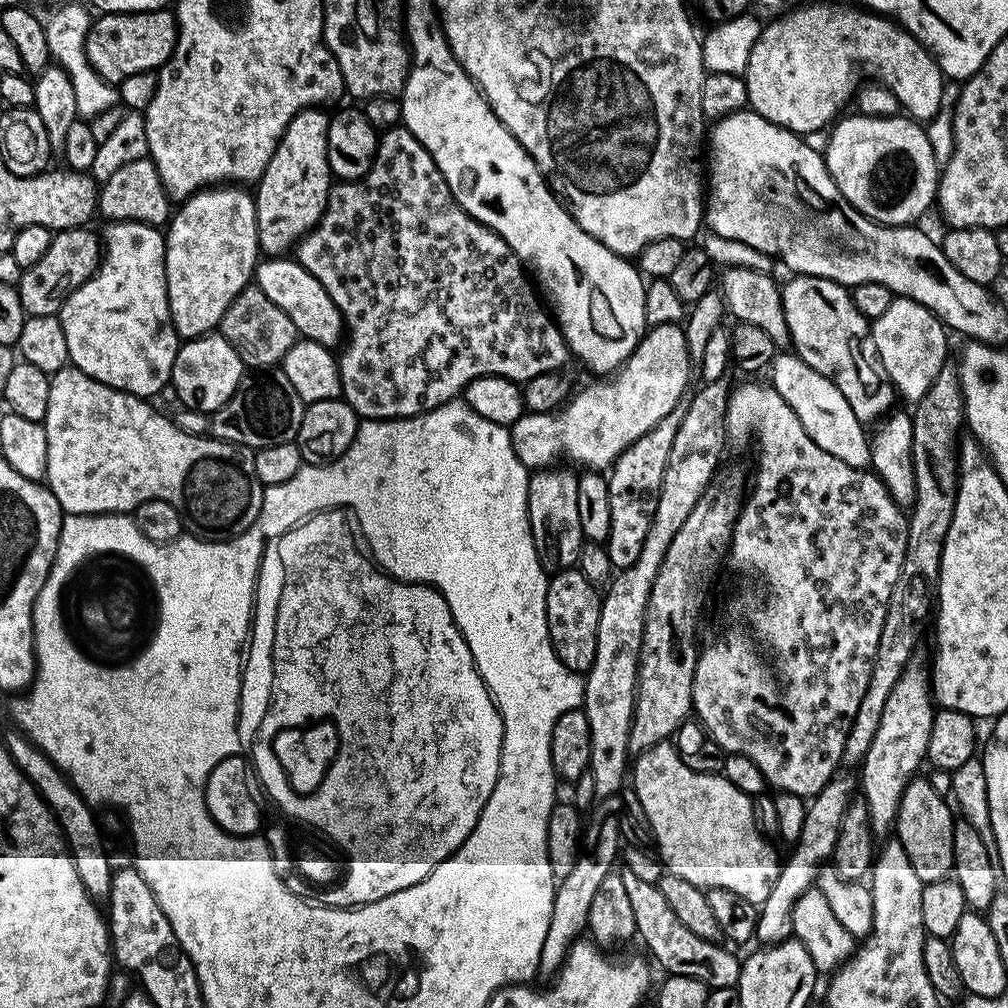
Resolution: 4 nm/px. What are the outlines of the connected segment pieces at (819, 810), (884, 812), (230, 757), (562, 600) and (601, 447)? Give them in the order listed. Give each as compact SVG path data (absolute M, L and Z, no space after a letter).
M843 774L837 775L818 795L811 797L810 803L806 807L806 818L802 822L800 836L794 841L796 848L792 852L789 860L783 861L778 878L774 882L774 890L770 890L770 895L766 902L759 905L760 917L756 923L755 943L760 946L771 946L781 944L793 939L792 915L794 914L794 902L806 894L808 888L816 883L818 869L825 862L831 861L832 851L838 842L838 834L842 826L842 818L846 814L848 805L854 799L858 784Z
M913 662L898 678L890 698L886 698L886 710L882 710L882 722L878 722L878 734L870 742L864 759L859 765L858 784L864 793L862 799L868 807L872 831L877 837L893 831L896 823L896 811L908 781L917 775L920 763L925 763L934 715L934 697L927 667L919 668Z
M245 742L241 748L236 748L236 752L227 753L221 761L208 766L208 773L204 772L204 780L198 784L200 785L199 806L206 806L206 815L214 825L230 837L248 838L261 835L265 827L266 800L262 795L260 776L256 772L256 764L252 760L251 746L248 742Z
M579 567L559 571L548 581L548 593L546 594L548 637L562 666L566 666L572 672L587 674L590 666L594 666L594 654L598 646L601 599L597 585L591 584L580 573Z
M680 324L649 327L628 361L607 378L586 385L559 410L548 413L525 411L518 422L510 426L514 454L518 454L518 462L529 470L549 469L563 461L560 460L563 456L581 464L584 470L611 469L613 462L630 445L658 426L658 422L685 399L691 372L694 372L694 366L688 358L683 327Z

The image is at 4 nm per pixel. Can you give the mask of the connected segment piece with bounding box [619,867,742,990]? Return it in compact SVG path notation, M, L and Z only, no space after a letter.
M625 867L619 869L623 884L630 897L632 909L634 909L634 926L639 943L648 947L647 955L653 961L657 960L670 976L685 976L686 978L698 978L708 989L735 988L740 983L741 957L727 952L715 940L698 938L698 934L690 934L682 922L678 922L674 910L670 910L666 898L662 898L659 887L650 882L642 882L630 870Z

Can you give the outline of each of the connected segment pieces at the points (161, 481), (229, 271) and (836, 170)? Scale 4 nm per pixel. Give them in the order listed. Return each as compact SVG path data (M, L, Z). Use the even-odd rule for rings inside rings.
M66 366L62 370L51 373L50 406L46 406L46 418L42 421L46 430L46 487L52 491L54 498L58 498L61 513L70 516L97 516L111 512L135 513L142 502L161 500L170 502L170 506L179 508L180 516L184 519L184 527L191 535L201 540L233 540L238 534L250 530L262 510L265 484L254 474L253 449L243 448L240 444L231 444L228 440L217 440L211 435L195 436L180 429L175 419L163 416L156 408L151 408L147 399L123 392L117 388L106 386L94 378L90 378L75 366Z
M213 186L194 193L173 211L166 225L164 238L164 269L166 290L170 302L172 324L176 335L184 340L215 333L222 322L222 314L230 310L230 302L241 290L253 283L254 273L262 253L258 242L258 218L253 193L244 186Z
M904 114L886 118L851 115L835 121L828 137L828 149L822 153L830 178L834 178L838 190L842 190L842 198L846 198L850 206L854 206L862 215L877 224L908 226L919 221L916 219L928 207L933 207L938 183L938 161L932 143L928 140L927 131Z

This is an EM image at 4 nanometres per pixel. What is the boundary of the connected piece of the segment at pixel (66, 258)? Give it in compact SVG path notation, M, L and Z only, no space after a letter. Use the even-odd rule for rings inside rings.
M91 227L64 228L53 235L46 254L34 262L34 266L23 269L16 292L24 307L25 317L54 316L64 307L64 303L100 268L102 240L91 232Z

